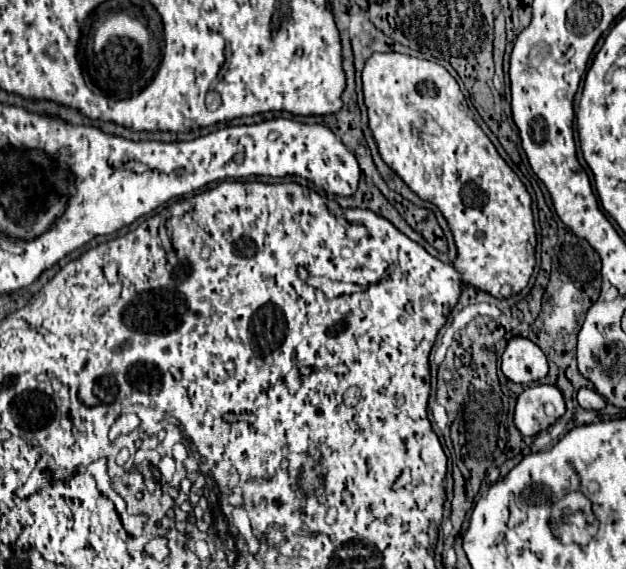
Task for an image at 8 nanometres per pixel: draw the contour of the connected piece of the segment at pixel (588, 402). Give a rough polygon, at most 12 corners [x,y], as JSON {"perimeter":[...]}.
{"perimeter":[[582,387],[578,401],[584,409],[600,411],[606,399],[594,389]]}

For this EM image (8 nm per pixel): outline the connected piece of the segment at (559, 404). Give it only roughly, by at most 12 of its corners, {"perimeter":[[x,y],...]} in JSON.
{"perimeter":[[552,385],[520,393],[514,423],[538,435],[566,411]]}

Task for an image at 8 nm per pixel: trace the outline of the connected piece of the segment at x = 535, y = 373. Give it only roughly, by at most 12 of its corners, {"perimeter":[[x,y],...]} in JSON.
{"perimeter":[[514,337],[502,371],[514,383],[536,383],[548,361],[536,343]]}

